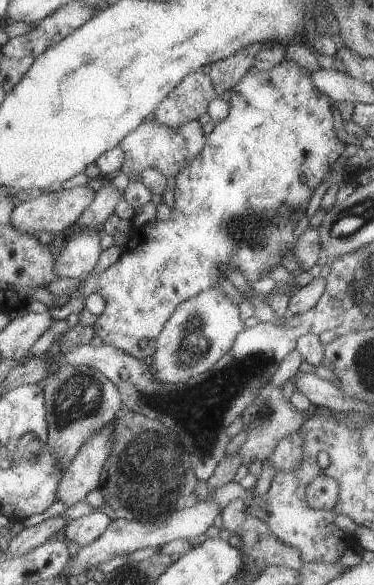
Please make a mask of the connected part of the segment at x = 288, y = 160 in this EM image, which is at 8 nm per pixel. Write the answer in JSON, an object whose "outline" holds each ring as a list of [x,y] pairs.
{"outline":[[[282,60],[276,66],[265,71],[257,71],[252,66],[248,68],[246,74],[230,89],[231,95],[228,100],[230,109],[227,116],[214,122],[213,129],[209,133],[201,152],[176,174],[174,196],[168,197],[171,210],[170,220],[155,220],[152,223],[144,223],[138,228],[133,227],[118,260],[114,264],[103,272],[94,273],[95,275],[88,274],[81,278],[83,282],[70,297],[80,295],[85,300],[89,294],[95,292],[101,295],[105,302],[105,307],[102,313],[97,316],[92,327],[94,335],[100,338],[102,345],[113,346],[134,358],[146,360],[146,352],[139,349],[138,340],[142,340],[142,338],[147,341],[156,340],[158,333],[164,328],[165,322],[169,320],[170,314],[178,304],[203,290],[209,289],[212,285],[217,285],[216,279],[222,277],[217,270],[220,265],[228,265],[231,268],[236,267],[241,272],[242,277],[251,282],[262,278],[266,270],[268,271],[275,264],[280,265],[281,256],[288,253],[294,244],[292,242],[292,228],[294,228],[298,220],[290,220],[289,216],[292,214],[292,210],[299,206],[306,208],[313,190],[324,180],[325,174],[336,162],[336,159],[346,146],[338,140],[340,118],[335,112],[334,101],[331,101],[310,82],[309,78],[312,71],[313,67],[302,68],[292,60]]]}

